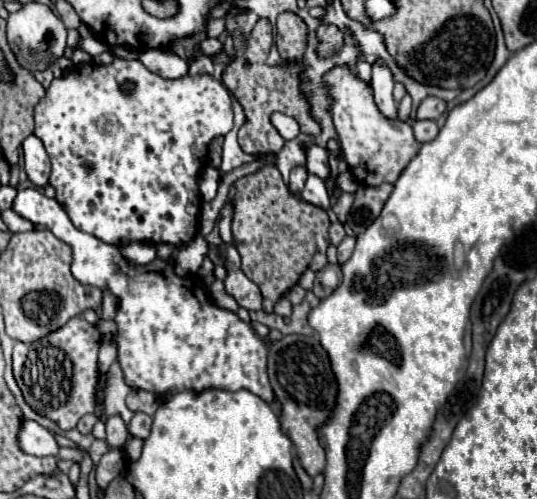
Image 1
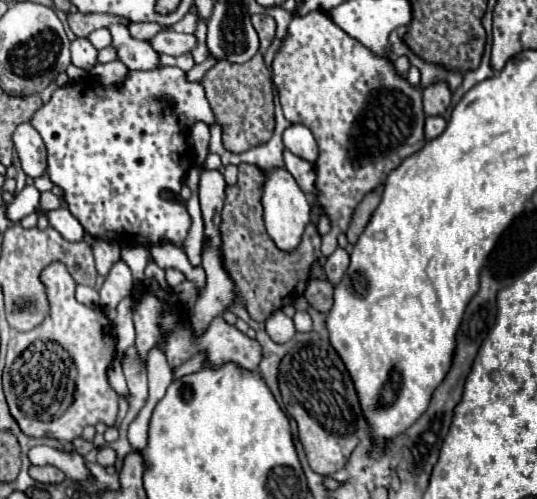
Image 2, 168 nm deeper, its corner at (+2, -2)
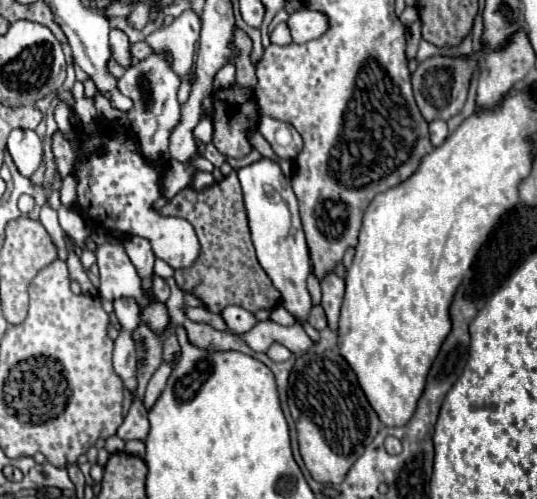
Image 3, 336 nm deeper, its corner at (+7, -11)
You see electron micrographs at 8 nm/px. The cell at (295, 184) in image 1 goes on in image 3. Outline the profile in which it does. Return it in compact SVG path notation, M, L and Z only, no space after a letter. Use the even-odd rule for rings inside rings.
M261 157L259 161L237 169L237 177L241 181L245 197L249 231L257 251L257 261L269 275L275 289L281 293L283 299L281 305L295 317L295 323L303 325L309 319L309 311L313 307L307 291L307 277L311 273L311 263L305 233L297 211L297 199L289 187L289 179L283 175L281 167L269 157Z

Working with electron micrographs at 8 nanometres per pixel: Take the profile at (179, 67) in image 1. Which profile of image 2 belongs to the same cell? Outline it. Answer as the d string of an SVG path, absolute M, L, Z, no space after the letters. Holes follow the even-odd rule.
M112 26L112 44L118 48L118 58L130 68L130 70L156 70L160 66L158 52L148 44L134 40L128 34L126 26Z

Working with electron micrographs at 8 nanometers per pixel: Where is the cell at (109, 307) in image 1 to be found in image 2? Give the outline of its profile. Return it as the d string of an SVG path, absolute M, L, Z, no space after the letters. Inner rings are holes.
M96 238L92 244L92 252L94 252L94 260L96 260L96 270L100 276L108 276L110 268L118 262L120 258L120 246L110 242L110 240L100 240Z

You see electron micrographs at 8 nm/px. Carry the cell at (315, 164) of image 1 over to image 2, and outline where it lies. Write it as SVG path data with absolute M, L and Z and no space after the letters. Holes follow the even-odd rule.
M292 124L286 132L284 132L284 146L296 154L298 158L316 164L318 160L318 144L312 136L312 132L302 126L302 124Z

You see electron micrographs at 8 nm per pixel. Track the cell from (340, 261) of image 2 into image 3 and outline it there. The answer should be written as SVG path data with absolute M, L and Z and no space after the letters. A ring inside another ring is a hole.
M329 273L329 275L321 281L321 289L323 289L323 301L321 301L321 305L323 305L325 313L327 313L329 329L337 331L345 283L343 283L343 279L339 279L335 273Z

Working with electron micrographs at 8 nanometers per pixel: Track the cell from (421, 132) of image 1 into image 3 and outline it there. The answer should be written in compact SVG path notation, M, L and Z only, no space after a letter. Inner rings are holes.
M443 119L431 121L431 123L429 123L429 133L431 133L431 143L433 143L433 147L439 147L439 145L447 139L447 135L449 135L447 123L445 123Z

